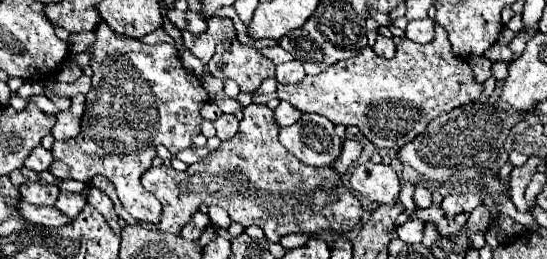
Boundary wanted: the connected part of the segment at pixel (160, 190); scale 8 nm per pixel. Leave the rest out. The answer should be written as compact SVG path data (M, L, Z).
M248 105L244 109L244 119L240 121L238 133L220 143L218 149L210 151L202 161L188 167L188 171L176 171L172 167L150 167L142 175L144 189L152 191L156 199L162 203L162 221L152 225L164 233L180 235L182 227L190 223L190 217L202 203L206 205L220 205L228 211L230 219L248 227L258 225L264 229L266 237L274 243L280 241L280 237L290 233L316 233L320 229L334 229L336 233L348 233L352 231L360 219L362 219L362 203L358 197L350 193L350 189L344 187L338 173L328 167L308 167L304 163L298 163L290 151L286 151L278 141L280 127L274 123L274 111L266 105Z

